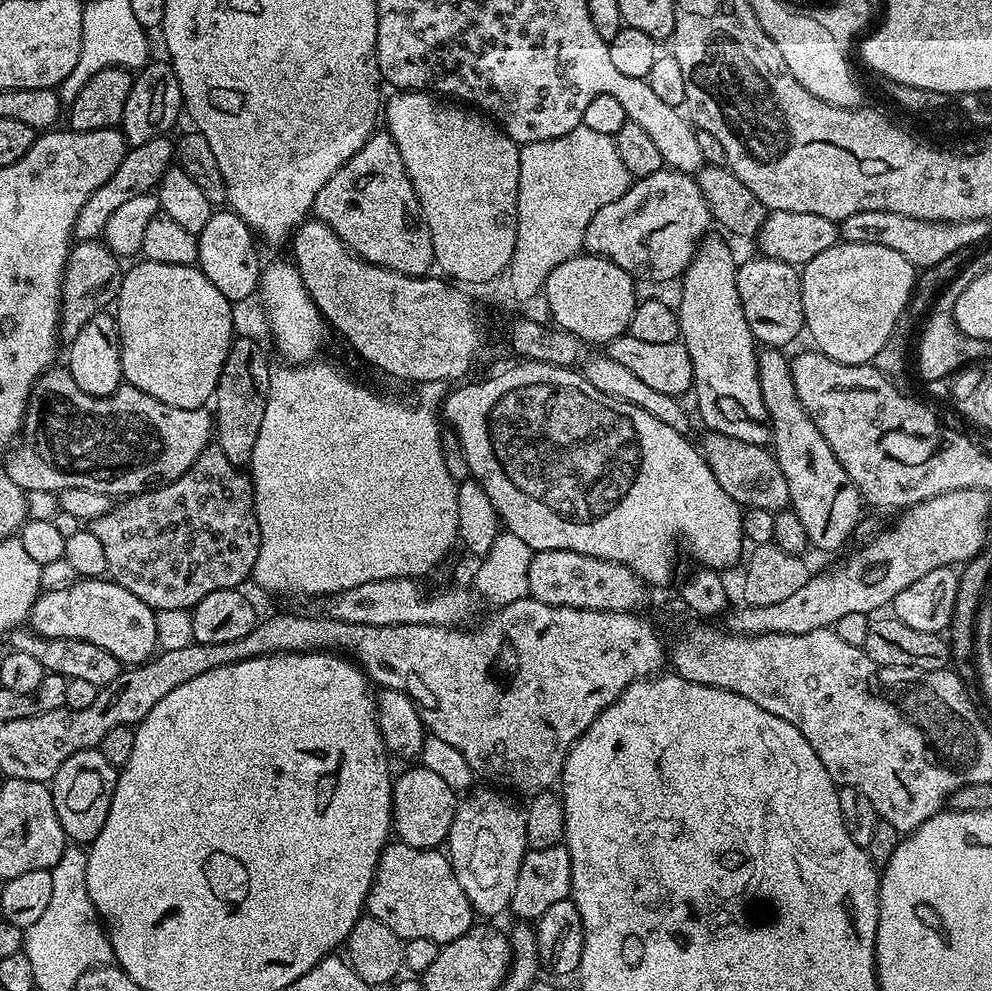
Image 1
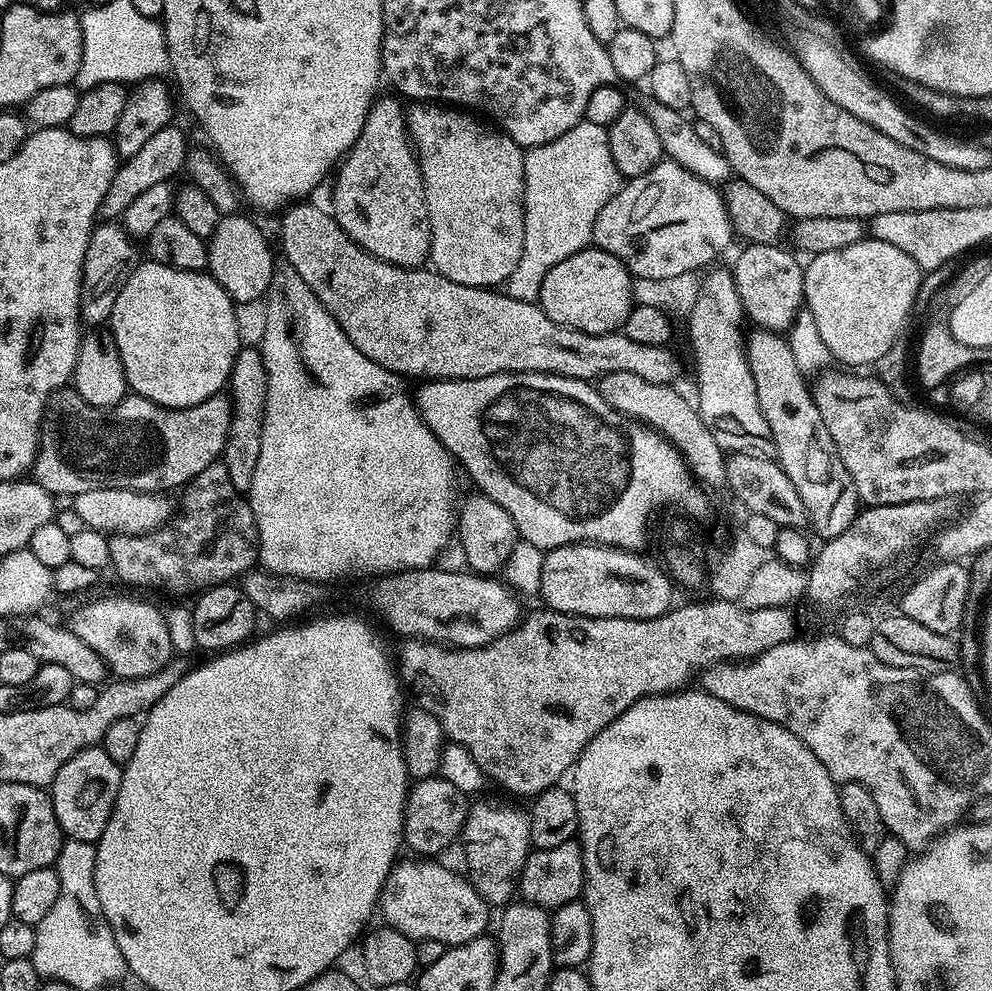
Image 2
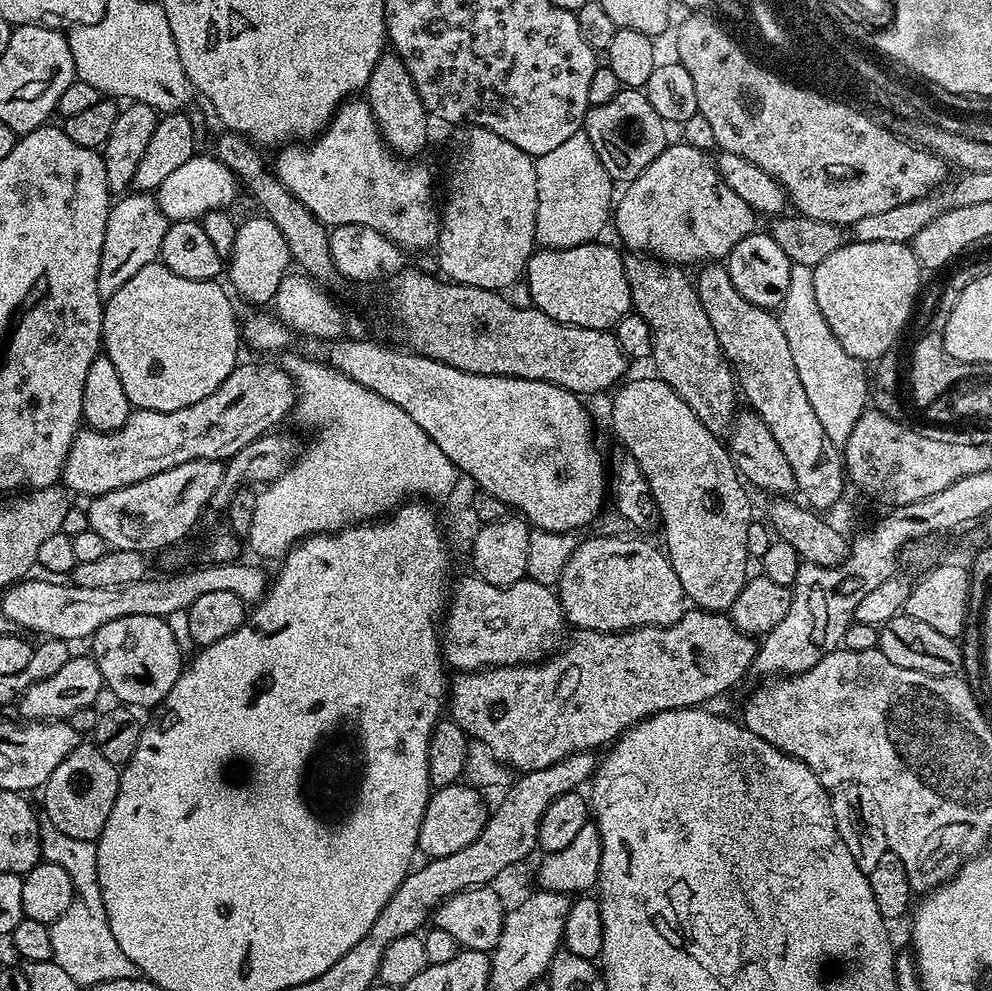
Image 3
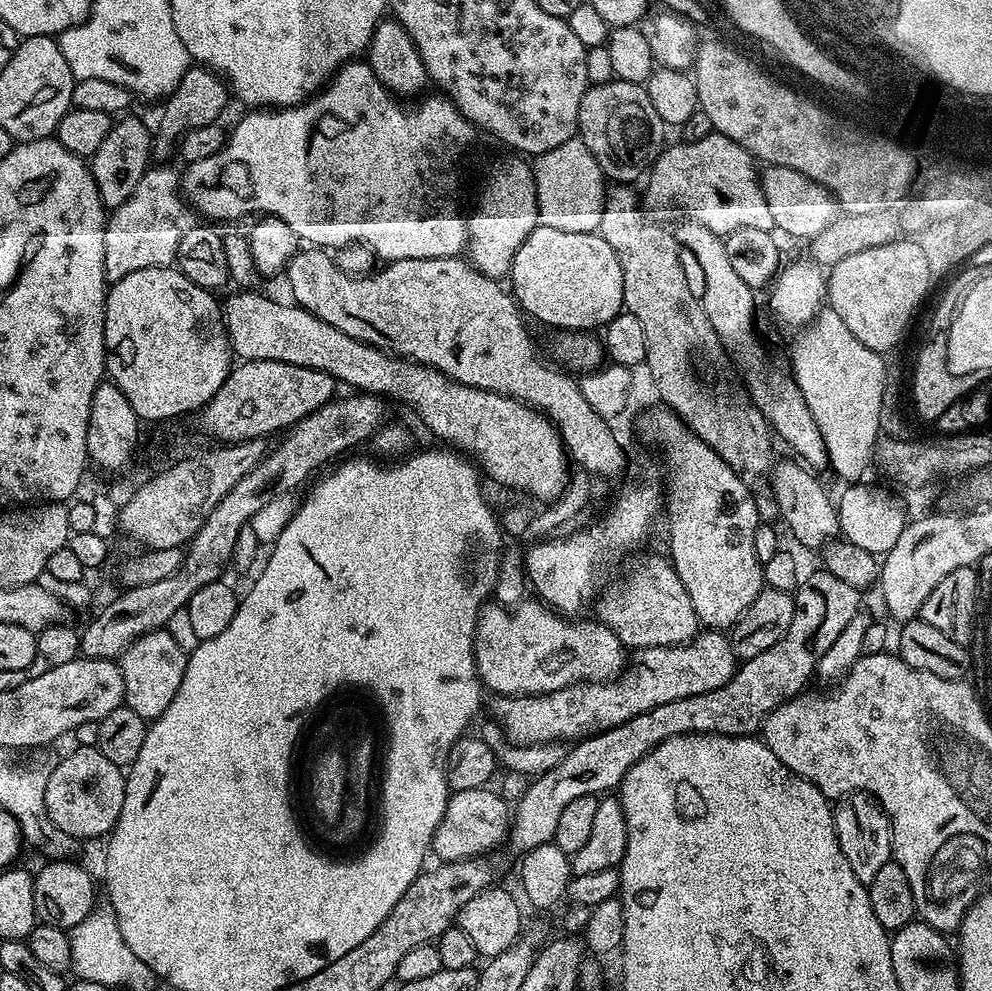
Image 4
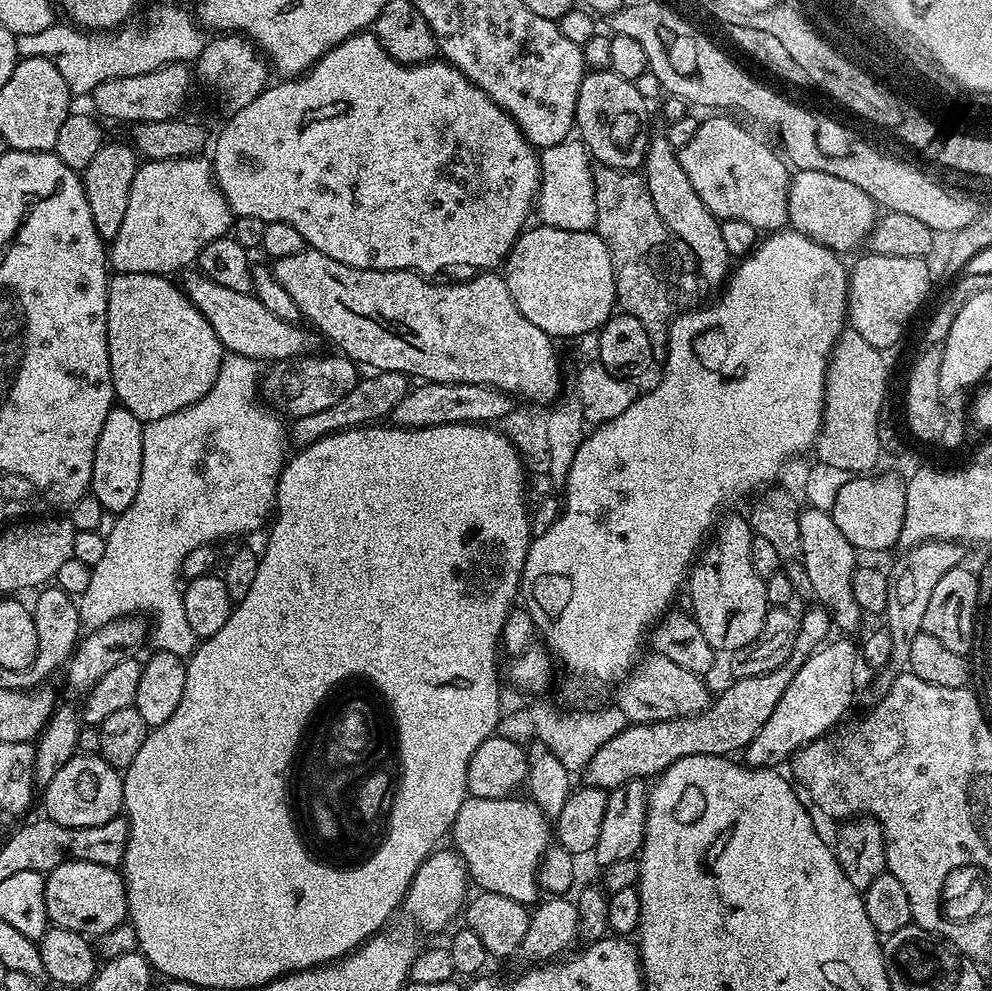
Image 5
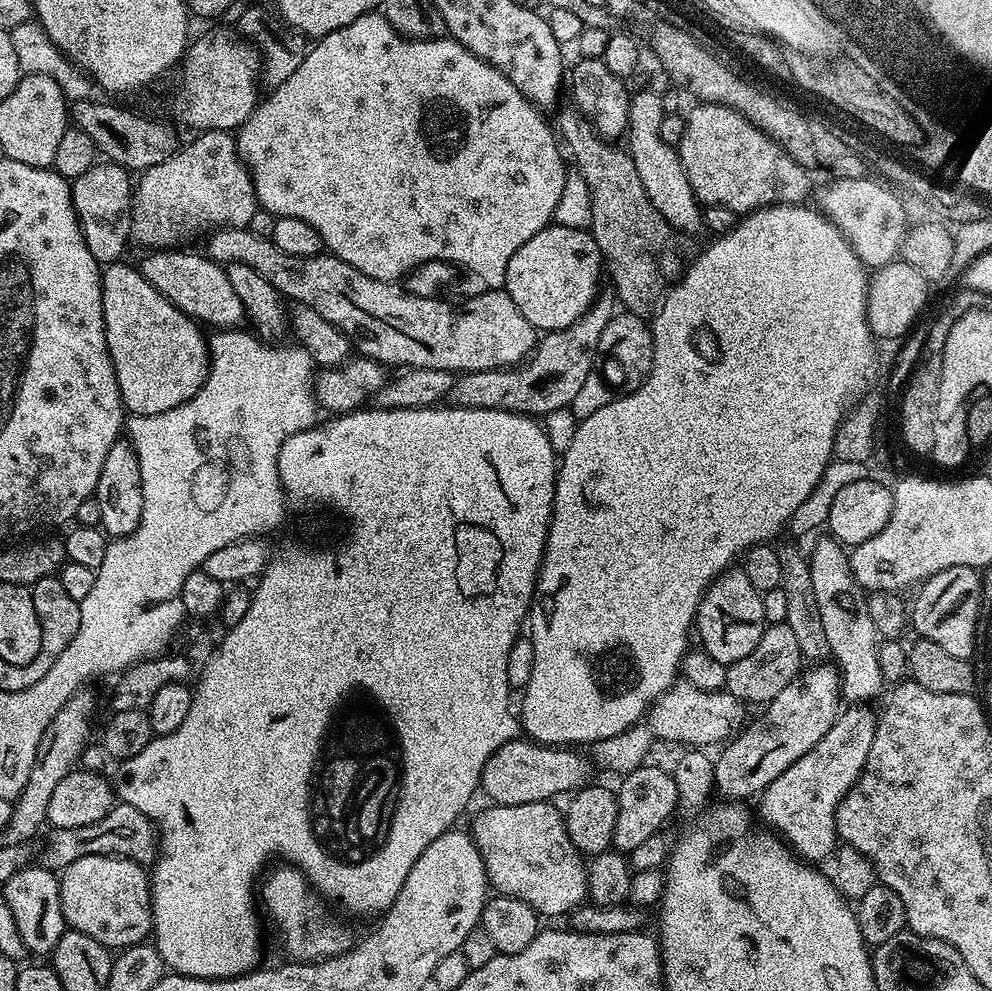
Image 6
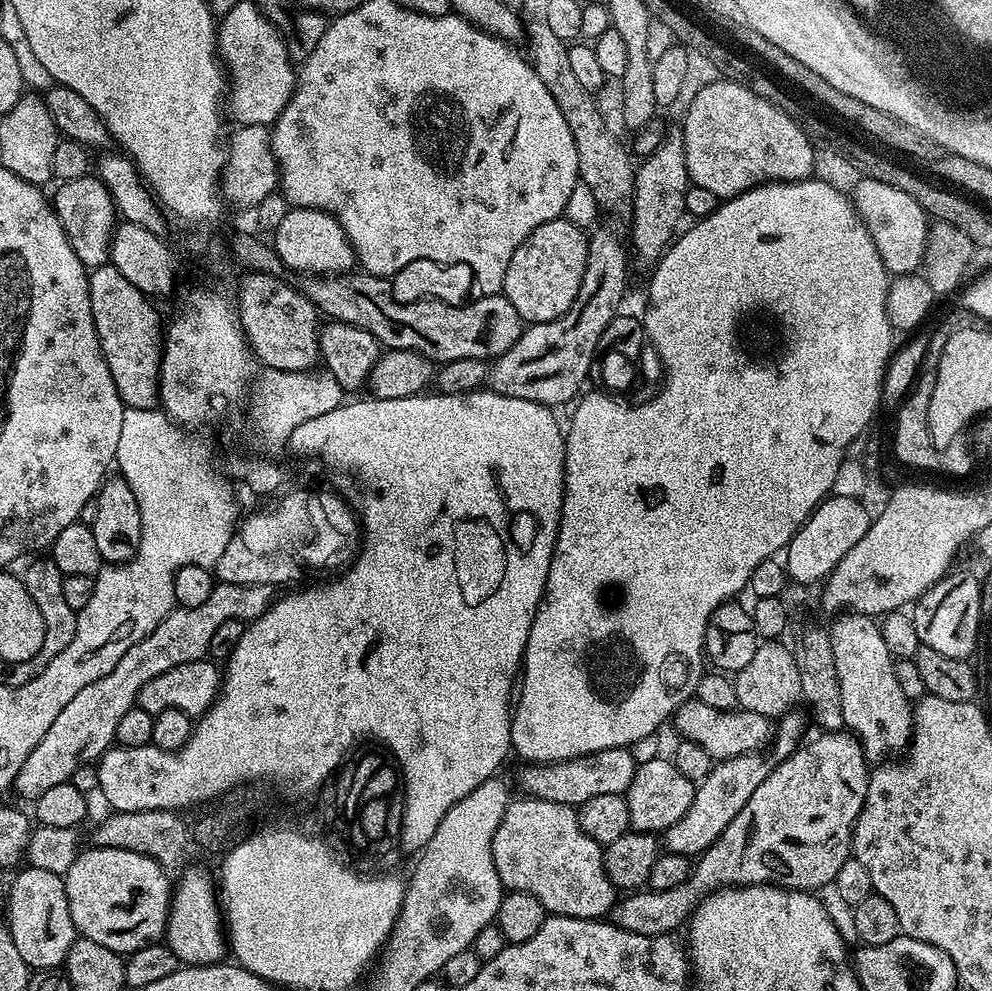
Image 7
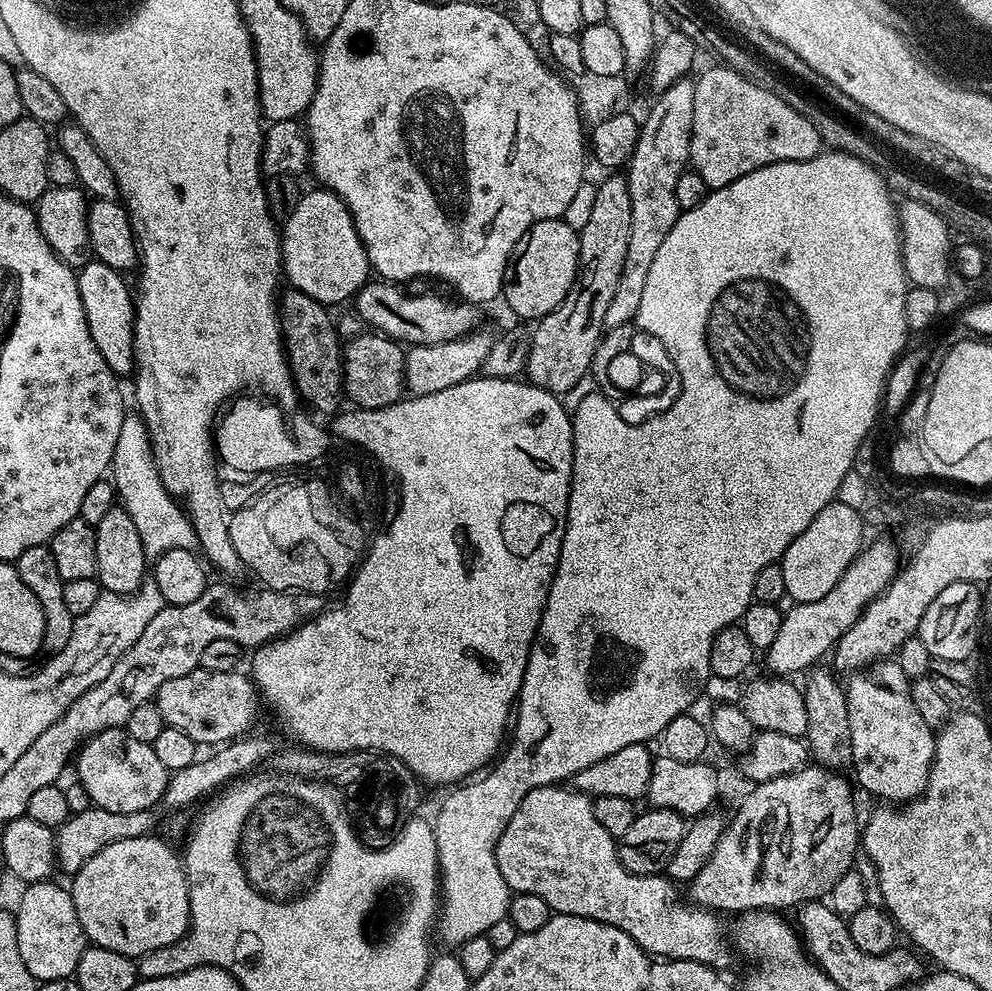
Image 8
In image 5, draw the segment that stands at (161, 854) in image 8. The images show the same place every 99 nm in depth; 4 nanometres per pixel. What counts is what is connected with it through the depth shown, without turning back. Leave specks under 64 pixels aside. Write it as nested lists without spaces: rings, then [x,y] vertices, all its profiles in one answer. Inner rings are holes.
[[[62,862],[62,866],[45,875],[44,889],[46,912],[55,927],[99,938],[128,920],[128,891],[124,877],[110,866],[98,862]]]

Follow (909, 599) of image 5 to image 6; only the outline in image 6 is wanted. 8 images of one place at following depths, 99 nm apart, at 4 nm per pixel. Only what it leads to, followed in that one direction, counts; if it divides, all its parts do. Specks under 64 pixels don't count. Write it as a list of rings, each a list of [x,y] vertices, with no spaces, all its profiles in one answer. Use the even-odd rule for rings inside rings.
[[[852,702],[836,717],[834,726],[822,734],[822,742],[814,746],[814,750],[806,750],[794,766],[782,770],[774,782],[764,789],[758,797],[760,812],[773,824],[771,827],[786,841],[789,848],[805,862],[820,862],[833,855],[838,847],[836,835],[836,811],[846,798],[846,794],[860,781],[860,775],[864,772],[866,762],[870,758],[870,746],[874,746],[874,734],[876,733],[877,713],[871,712],[869,705],[864,702]]]

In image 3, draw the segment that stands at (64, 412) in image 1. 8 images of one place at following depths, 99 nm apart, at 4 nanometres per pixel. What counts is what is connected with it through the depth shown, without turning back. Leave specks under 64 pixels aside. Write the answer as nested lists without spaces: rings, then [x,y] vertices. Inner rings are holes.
[[[237,363],[235,370],[228,375],[226,382],[214,390],[214,394],[206,394],[202,402],[194,402],[194,406],[186,406],[173,412],[159,412],[138,408],[126,418],[126,422],[116,432],[95,432],[93,428],[81,427],[74,442],[70,446],[70,454],[64,463],[62,484],[69,493],[81,492],[85,498],[101,496],[110,490],[118,490],[122,486],[130,486],[134,482],[142,482],[146,478],[154,478],[154,474],[162,474],[162,470],[170,470],[174,466],[182,466],[182,462],[195,460],[218,460],[226,462],[238,450],[250,446],[260,436],[267,436],[296,407],[296,385],[288,377],[283,367],[272,364]]]

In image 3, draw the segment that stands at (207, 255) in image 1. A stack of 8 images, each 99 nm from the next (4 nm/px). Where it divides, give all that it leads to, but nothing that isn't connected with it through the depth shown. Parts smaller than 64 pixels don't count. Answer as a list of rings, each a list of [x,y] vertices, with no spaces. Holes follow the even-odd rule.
[[[255,215],[237,223],[234,246],[226,260],[226,277],[228,276],[230,288],[232,283],[231,291],[237,297],[240,295],[246,303],[256,304],[252,306],[268,306],[278,294],[282,278],[289,275],[288,264],[293,263],[293,258],[286,246],[286,238],[282,238],[282,230],[278,230],[278,226],[274,226],[268,216]]]

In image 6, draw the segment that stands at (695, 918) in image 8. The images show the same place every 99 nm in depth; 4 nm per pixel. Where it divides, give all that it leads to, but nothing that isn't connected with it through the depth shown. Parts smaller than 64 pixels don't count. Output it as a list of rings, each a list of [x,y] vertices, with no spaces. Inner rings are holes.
[[[526,802],[526,806],[502,806],[492,804],[476,816],[470,827],[486,866],[489,885],[501,896],[512,896],[526,902],[541,917],[560,916],[579,908],[588,900],[588,870],[585,857],[570,842],[570,834],[564,825],[564,813],[552,802]]]

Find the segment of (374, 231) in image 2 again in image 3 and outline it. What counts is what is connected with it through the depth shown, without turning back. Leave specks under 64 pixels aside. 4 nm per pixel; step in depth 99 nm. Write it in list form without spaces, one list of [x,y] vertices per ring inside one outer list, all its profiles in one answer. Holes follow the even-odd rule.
[[[385,54],[378,58],[374,70],[368,79],[366,99],[372,117],[376,120],[376,129],[385,144],[393,152],[404,158],[416,158],[416,155],[428,144],[428,111],[422,106],[422,98],[418,98],[410,72],[395,54]]]

